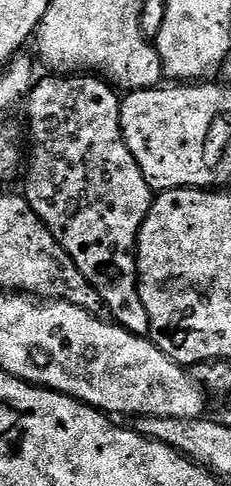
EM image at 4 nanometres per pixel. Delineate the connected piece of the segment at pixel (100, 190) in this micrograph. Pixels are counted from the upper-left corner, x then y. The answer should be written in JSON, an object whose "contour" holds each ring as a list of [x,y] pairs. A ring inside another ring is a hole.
{"contour":[[[93,75],[46,76],[50,77],[42,78],[41,76],[35,82],[34,88],[30,90],[26,99],[30,123],[30,166],[26,169],[26,190],[24,190],[26,202],[30,204],[32,211],[36,211],[36,215],[40,215],[40,219],[48,227],[48,231],[52,231],[52,235],[60,243],[60,247],[64,247],[64,251],[68,251],[68,255],[72,255],[72,259],[78,270],[84,275],[84,279],[88,279],[88,283],[92,283],[92,287],[96,287],[105,312],[111,313],[109,316],[112,318],[113,324],[127,329],[132,335],[145,337],[150,331],[150,320],[148,319],[148,311],[144,311],[144,299],[140,299],[140,291],[138,290],[136,250],[138,248],[138,232],[152,207],[156,193],[155,190],[148,187],[136,159],[132,159],[132,151],[128,151],[128,143],[124,143],[122,124],[120,123],[121,98],[109,82]]]}

